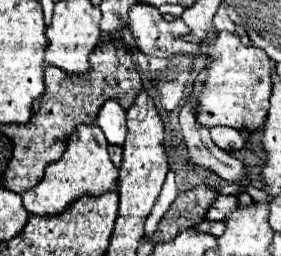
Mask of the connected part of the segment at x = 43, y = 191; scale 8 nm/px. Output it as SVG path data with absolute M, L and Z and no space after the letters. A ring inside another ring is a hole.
M79 124L73 130L73 136L69 138L69 144L67 144L65 154L61 156L61 160L47 164L45 166L45 176L39 180L39 184L35 184L33 188L29 188L21 194L23 206L27 208L27 212L37 214L37 216L61 214L75 198L79 198L83 194L99 196L107 190L117 188L115 186L117 168L109 160L107 146L109 144L107 144L105 134L101 132L101 128L97 128L95 124Z

